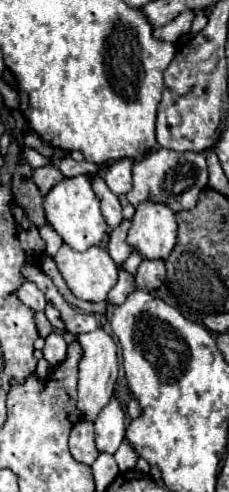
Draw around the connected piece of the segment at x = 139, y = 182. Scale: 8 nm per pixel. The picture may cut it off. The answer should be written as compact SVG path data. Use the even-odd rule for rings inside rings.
M158 148L144 156L142 160L134 162L132 168L132 190L126 194L128 202L132 206L138 206L146 200L166 204L174 212L180 210L190 210L196 204L196 198L202 188L208 184L208 170L206 170L206 156L204 152L174 152L174 150L164 150Z

